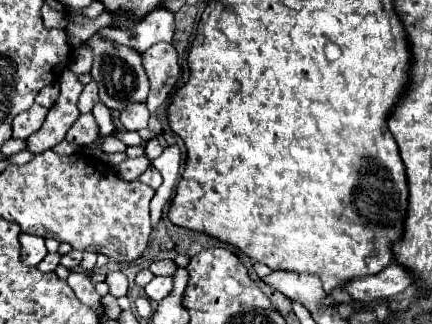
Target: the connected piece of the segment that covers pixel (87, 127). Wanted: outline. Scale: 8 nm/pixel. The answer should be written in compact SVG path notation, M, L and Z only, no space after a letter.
M81 114L75 124L69 128L65 140L71 142L71 144L77 144L77 146L87 146L91 144L95 138L99 136L99 128L95 124L95 118L93 114Z

